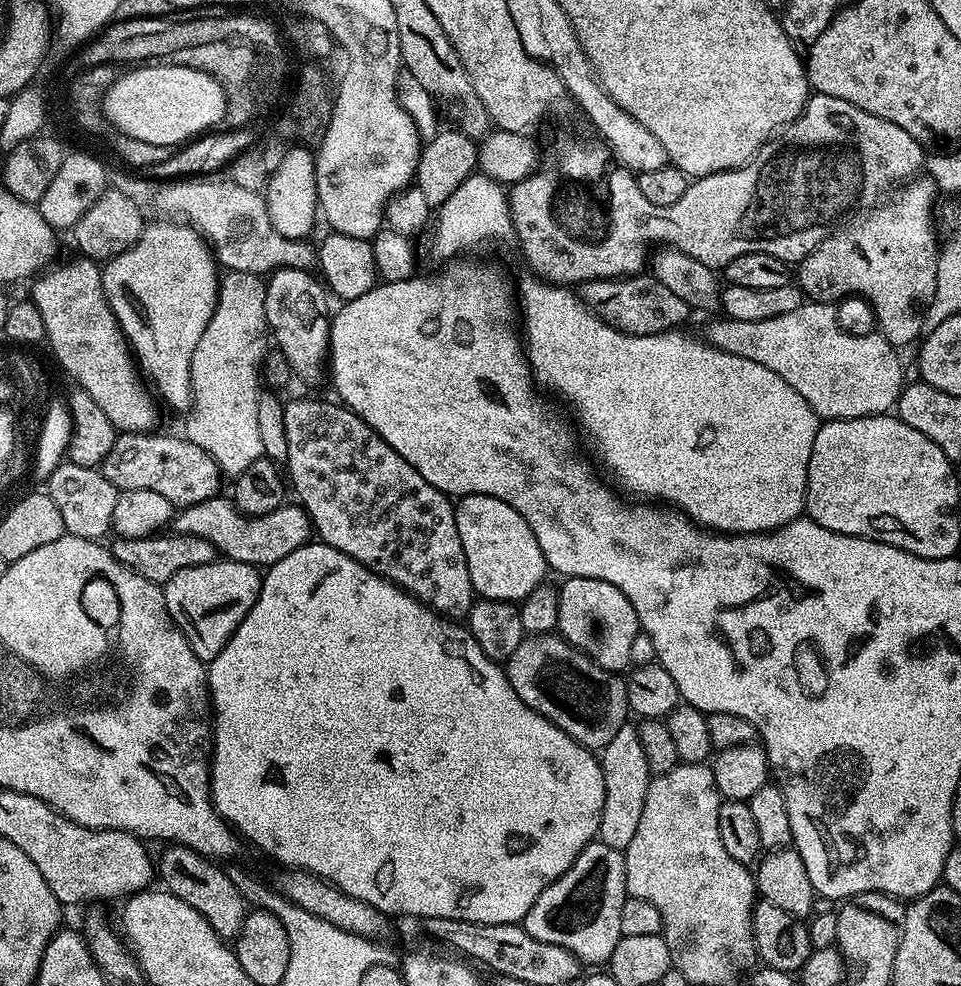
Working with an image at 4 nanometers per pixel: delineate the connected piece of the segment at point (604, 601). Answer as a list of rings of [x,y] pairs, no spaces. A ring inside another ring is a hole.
[[[569,576],[563,583],[558,588],[560,601],[556,627],[559,635],[606,671],[623,673],[633,663],[632,647],[636,644],[636,635],[639,637],[642,632],[632,603],[622,590],[618,590],[618,586],[610,586],[610,582],[602,582],[598,578]]]

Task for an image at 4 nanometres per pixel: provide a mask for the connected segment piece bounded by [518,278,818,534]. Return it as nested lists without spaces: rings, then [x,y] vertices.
[[[531,278],[532,280],[524,280],[518,284],[518,292],[524,295],[524,332],[522,328],[522,336],[526,341],[526,355],[528,363],[535,375],[548,388],[553,388],[556,392],[561,392],[570,403],[576,407],[576,416],[580,419],[582,427],[588,431],[590,439],[596,443],[596,448],[600,451],[600,456],[604,459],[604,464],[610,471],[616,475],[616,480],[628,492],[633,492],[636,498],[651,498],[656,502],[667,502],[669,505],[675,506],[679,511],[683,512],[689,520],[699,524],[700,527],[709,529],[714,532],[723,532],[725,534],[739,534],[741,532],[772,532],[776,528],[780,528],[783,524],[788,524],[791,520],[801,519],[802,513],[806,508],[806,493],[808,491],[808,467],[810,466],[810,454],[814,450],[814,438],[818,427],[818,417],[816,411],[806,402],[806,398],[802,398],[802,394],[798,394],[798,390],[794,390],[794,386],[790,386],[790,382],[786,382],[778,374],[774,374],[774,370],[770,370],[766,366],[762,366],[758,362],[754,362],[750,358],[744,358],[738,354],[730,354],[723,352],[720,348],[713,348],[711,344],[703,339],[695,340],[692,336],[683,336],[683,331],[669,330],[667,332],[655,332],[652,336],[630,336],[626,332],[620,332],[617,328],[611,328],[609,324],[605,324],[599,316],[593,314],[588,305],[583,303],[575,291],[569,290],[564,286],[557,286],[551,282],[545,282],[540,278]]]

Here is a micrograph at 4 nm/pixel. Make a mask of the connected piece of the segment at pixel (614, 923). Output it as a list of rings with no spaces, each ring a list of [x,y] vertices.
[[[593,842],[580,851],[566,874],[538,894],[522,926],[538,942],[550,942],[573,952],[585,965],[604,966],[620,941],[622,906],[627,896],[623,851]]]

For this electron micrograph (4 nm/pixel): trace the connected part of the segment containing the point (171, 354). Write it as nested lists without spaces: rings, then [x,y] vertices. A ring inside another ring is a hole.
[[[149,223],[138,243],[103,265],[102,279],[108,305],[112,307],[116,322],[138,361],[139,371],[156,383],[157,394],[170,407],[184,410],[192,403],[190,362],[194,346],[198,346],[198,338],[202,338],[216,309],[218,264],[203,236],[189,227],[176,224]]]

